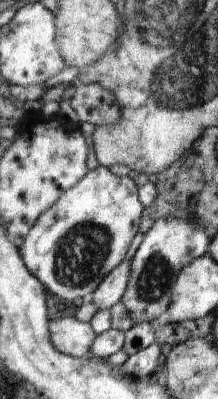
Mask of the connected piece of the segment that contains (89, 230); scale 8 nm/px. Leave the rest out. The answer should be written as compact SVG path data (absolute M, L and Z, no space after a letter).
M100 165L84 181L67 190L60 202L37 222L20 252L54 299L73 302L92 296L107 276L125 262L145 212L140 188L131 176L119 177Z

